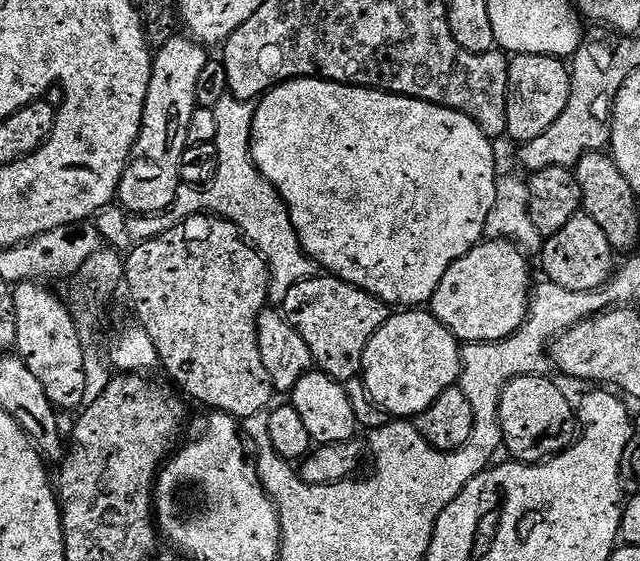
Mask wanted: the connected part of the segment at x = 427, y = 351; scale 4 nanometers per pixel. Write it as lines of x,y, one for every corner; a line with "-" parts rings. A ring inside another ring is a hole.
397,310
389,321
367,342
361,371
371,398
393,418
416,418
443,390
454,387
461,375
462,345
453,337
451,330
433,317
429,310

